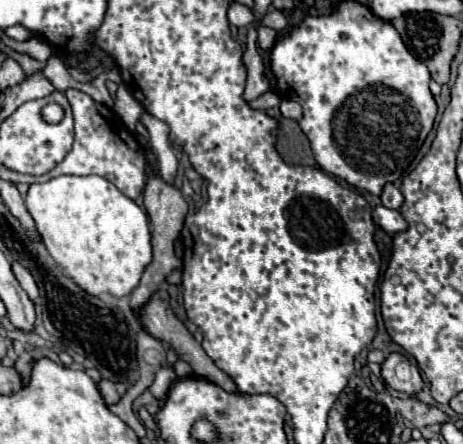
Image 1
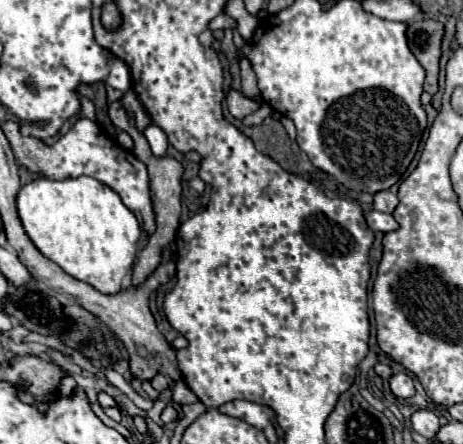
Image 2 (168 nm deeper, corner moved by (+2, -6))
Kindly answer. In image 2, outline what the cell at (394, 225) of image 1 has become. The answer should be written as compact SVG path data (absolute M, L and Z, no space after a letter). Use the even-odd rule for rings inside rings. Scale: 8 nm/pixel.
M373 210L373 212L367 214L367 224L369 224L371 230L383 232L383 234L385 234L385 232L393 232L393 230L399 228L399 224L395 222L395 218L393 218L391 214L377 212L377 210Z

